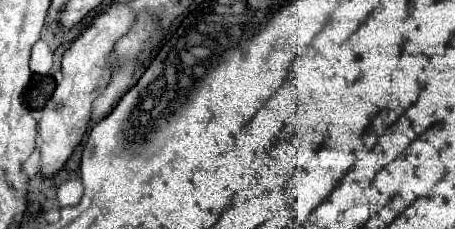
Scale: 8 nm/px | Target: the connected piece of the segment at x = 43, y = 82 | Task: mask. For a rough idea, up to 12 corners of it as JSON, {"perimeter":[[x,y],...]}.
{"perimeter":[[34,75],[26,91],[30,109],[42,109],[52,97],[52,75]]}

